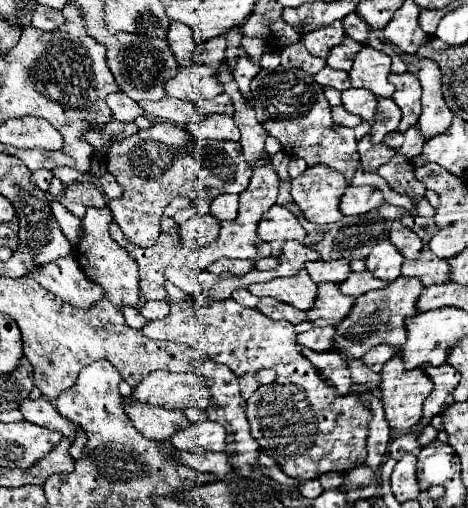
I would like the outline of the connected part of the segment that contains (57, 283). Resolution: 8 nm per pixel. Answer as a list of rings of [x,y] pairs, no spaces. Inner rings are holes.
[[[74,256],[48,262],[30,276],[54,296],[62,298],[62,302],[78,306],[80,310],[90,310],[98,300],[104,298],[104,290],[84,276]]]

